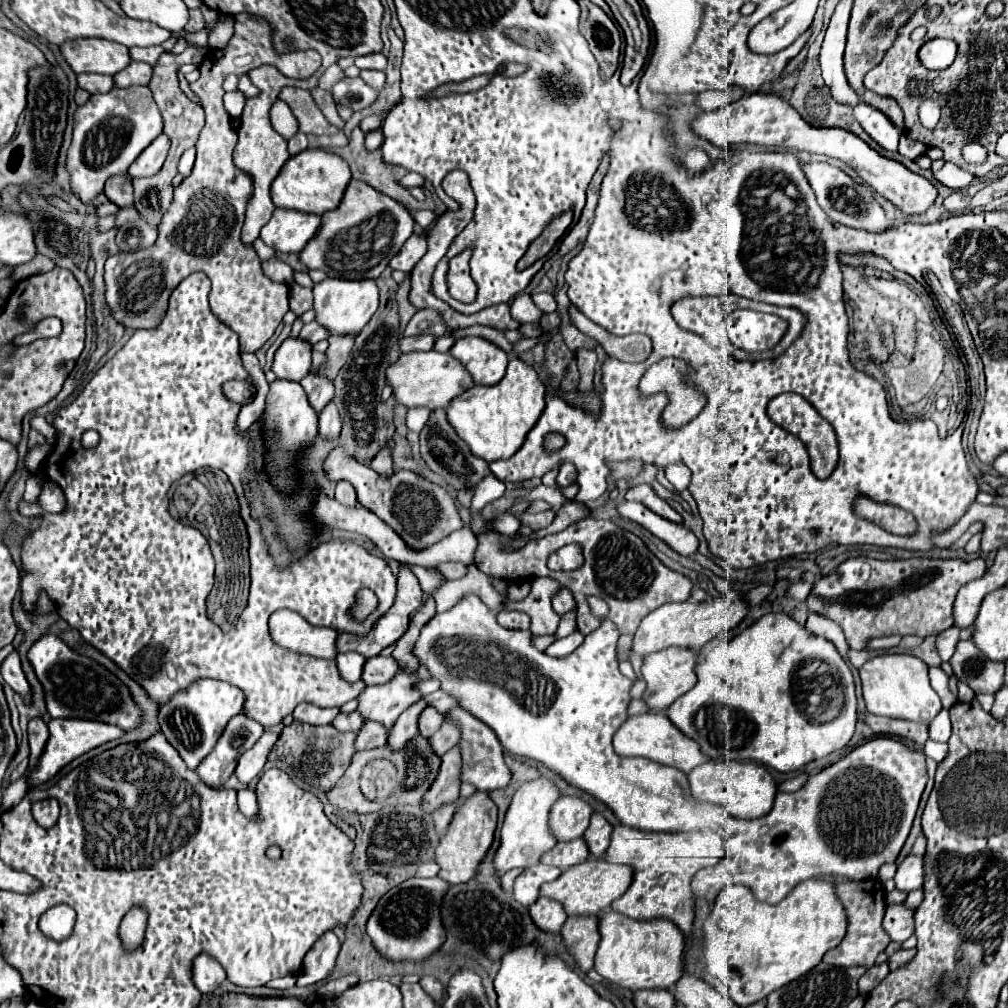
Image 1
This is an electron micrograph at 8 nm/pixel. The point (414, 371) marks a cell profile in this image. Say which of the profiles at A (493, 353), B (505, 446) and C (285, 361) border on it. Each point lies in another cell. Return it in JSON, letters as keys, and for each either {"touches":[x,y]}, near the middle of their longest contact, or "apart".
{"A":{"touches":[464,367]},"B":{"touches":[459,395]},"C":"apart"}

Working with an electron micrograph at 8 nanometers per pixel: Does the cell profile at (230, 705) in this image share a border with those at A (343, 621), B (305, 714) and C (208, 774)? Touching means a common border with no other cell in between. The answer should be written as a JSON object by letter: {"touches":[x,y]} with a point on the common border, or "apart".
{"A":{"touches":[214,679]},"B":"apart","C":{"touches":[218,738]}}

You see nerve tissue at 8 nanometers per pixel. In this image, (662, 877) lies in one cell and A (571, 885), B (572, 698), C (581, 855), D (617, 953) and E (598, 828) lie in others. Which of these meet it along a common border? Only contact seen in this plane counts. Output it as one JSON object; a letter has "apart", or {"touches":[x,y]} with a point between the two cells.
{"A":{"touches":[632,876]},"B":{"touches":[677,831]},"C":"apart","D":{"touches":[651,919]},"E":{"touches":[610,841]}}

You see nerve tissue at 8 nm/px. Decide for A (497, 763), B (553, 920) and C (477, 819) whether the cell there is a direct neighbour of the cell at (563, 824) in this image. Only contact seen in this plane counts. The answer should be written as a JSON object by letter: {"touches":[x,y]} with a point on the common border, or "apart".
{"A":"apart","B":"apart","C":"apart"}

